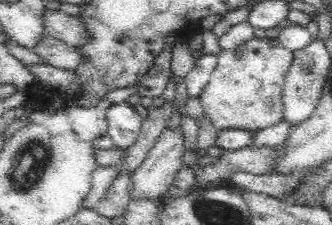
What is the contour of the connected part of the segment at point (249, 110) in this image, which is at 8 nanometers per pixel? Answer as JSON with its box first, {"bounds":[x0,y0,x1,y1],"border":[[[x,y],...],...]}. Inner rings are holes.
{"bounds":[199,37,293,131],"border":[[[254,37],[244,44],[238,45],[234,50],[221,50],[216,56],[216,67],[212,69],[199,95],[207,118],[216,127],[222,130],[253,129],[259,131],[276,125],[284,119],[283,85],[289,67],[292,65],[293,53],[280,44],[279,39],[258,39]]]}

